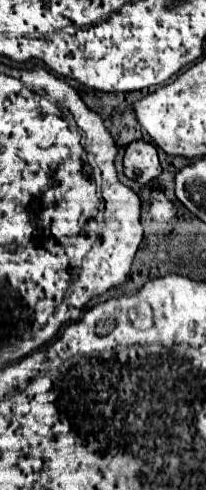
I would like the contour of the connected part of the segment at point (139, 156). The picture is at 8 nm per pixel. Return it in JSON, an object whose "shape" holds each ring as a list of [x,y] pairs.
{"shape":[[[133,141],[125,149],[125,159],[123,159],[123,173],[127,179],[147,185],[155,177],[161,175],[161,165],[157,157],[157,149],[149,141]]]}

